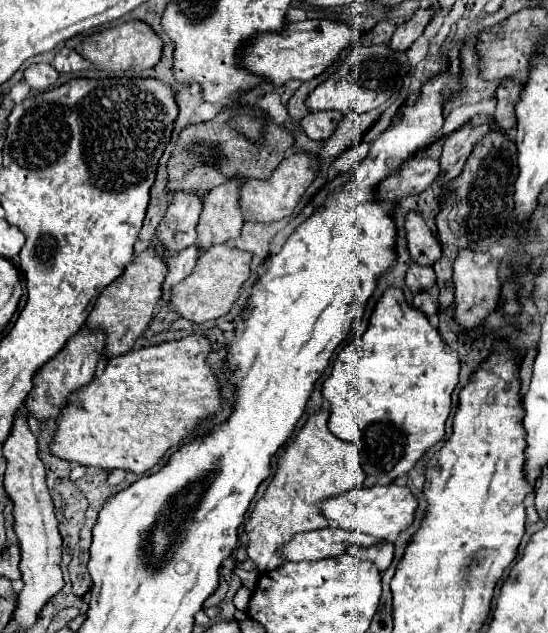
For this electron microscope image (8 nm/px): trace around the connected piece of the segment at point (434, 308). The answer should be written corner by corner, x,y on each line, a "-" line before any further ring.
420,290
420,294
414,296
412,304
414,304
416,308
420,308
420,310
422,310
424,314
428,314
428,316
438,312
438,302
434,300
434,294
432,294
430,290

